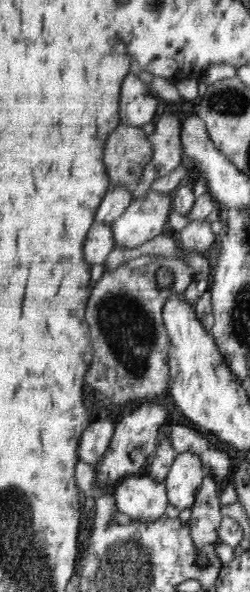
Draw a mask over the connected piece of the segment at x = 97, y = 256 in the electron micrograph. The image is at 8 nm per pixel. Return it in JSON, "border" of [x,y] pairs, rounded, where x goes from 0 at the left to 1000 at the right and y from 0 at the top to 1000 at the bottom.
{"border":[[[372,375],[336,407],[336,441],[344,446],[420,446],[456,419],[452,392],[432,378]]]}

